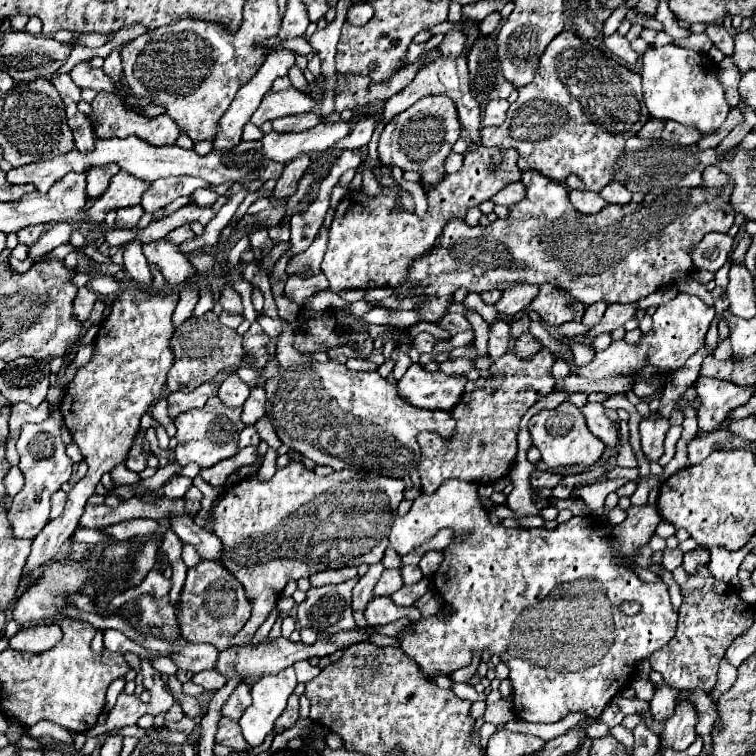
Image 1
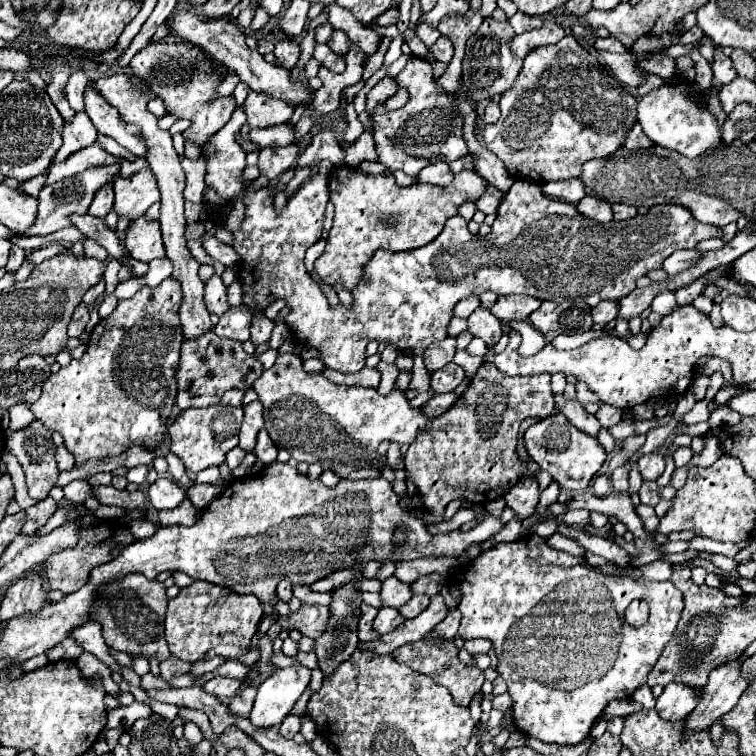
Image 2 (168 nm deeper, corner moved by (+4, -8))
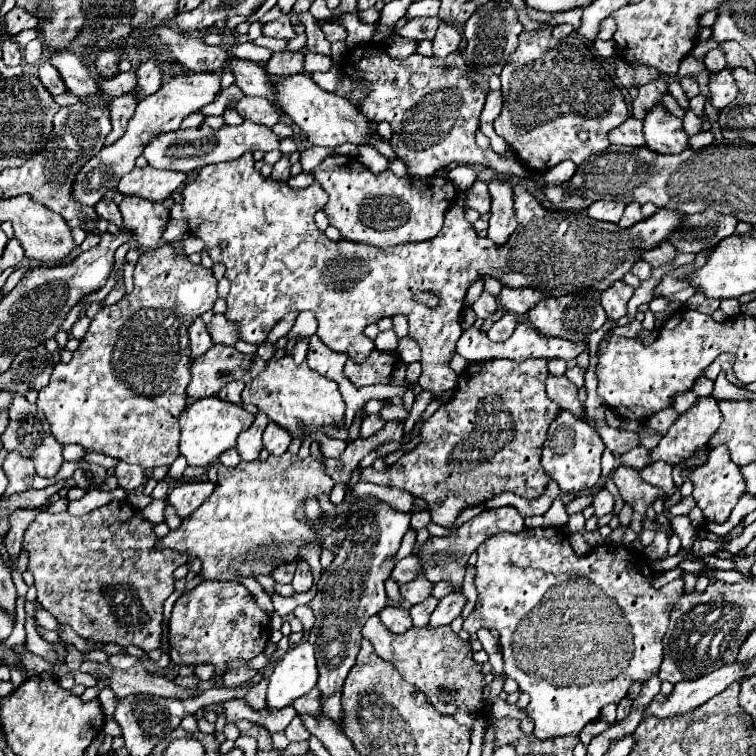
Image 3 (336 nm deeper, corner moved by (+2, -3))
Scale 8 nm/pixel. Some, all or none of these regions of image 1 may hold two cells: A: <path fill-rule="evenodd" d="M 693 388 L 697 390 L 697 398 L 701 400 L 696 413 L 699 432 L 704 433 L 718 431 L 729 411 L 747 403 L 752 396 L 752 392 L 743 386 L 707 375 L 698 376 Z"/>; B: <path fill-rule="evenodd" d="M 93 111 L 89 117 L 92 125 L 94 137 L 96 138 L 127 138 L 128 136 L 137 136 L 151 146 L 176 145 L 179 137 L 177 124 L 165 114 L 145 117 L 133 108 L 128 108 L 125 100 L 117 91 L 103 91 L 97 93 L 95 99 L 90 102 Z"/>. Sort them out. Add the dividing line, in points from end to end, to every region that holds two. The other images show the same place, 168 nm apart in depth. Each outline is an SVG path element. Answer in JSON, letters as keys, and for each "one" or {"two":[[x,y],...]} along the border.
{"A":"one","B":"one"}

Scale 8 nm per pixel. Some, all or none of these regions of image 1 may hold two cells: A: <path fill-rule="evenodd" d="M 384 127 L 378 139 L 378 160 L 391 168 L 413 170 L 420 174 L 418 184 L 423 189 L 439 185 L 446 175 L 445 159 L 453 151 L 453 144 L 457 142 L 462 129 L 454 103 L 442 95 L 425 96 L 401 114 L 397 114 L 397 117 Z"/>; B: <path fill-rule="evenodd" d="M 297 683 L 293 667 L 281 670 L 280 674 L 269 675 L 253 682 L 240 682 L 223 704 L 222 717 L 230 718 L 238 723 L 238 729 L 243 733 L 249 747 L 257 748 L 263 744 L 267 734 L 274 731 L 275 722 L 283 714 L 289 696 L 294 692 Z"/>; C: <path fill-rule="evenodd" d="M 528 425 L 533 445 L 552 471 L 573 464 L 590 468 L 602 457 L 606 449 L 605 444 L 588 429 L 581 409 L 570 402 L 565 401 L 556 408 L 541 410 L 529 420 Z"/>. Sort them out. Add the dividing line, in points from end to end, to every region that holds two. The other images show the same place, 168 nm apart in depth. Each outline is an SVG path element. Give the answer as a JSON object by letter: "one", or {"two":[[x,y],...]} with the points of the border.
{"A":"one","B":{"two":[[251,682],[249,685],[251,702],[242,712],[237,720],[238,722]]},"C":"one"}

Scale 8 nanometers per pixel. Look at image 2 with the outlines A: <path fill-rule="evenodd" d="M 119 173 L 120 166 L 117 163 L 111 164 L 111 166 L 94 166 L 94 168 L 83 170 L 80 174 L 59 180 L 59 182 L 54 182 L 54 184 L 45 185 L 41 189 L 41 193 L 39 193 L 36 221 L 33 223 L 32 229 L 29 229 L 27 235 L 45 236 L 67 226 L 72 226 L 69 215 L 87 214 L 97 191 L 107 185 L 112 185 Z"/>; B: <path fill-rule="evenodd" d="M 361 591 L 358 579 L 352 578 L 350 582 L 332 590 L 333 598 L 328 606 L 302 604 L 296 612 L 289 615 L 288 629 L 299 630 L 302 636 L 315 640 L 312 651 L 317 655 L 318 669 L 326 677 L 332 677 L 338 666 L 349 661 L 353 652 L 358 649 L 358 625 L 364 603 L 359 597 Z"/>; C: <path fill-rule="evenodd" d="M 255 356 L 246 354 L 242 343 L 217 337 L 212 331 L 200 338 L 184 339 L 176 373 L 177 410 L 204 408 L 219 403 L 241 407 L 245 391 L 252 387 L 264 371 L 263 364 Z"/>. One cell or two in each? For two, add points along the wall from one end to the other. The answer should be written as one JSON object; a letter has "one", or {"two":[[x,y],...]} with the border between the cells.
{"A":"one","B":{"two":[[328,606],[328,619],[324,629],[313,638]]},"C":{"two":[[244,391],[240,388],[230,387],[222,394],[220,402]]}}

